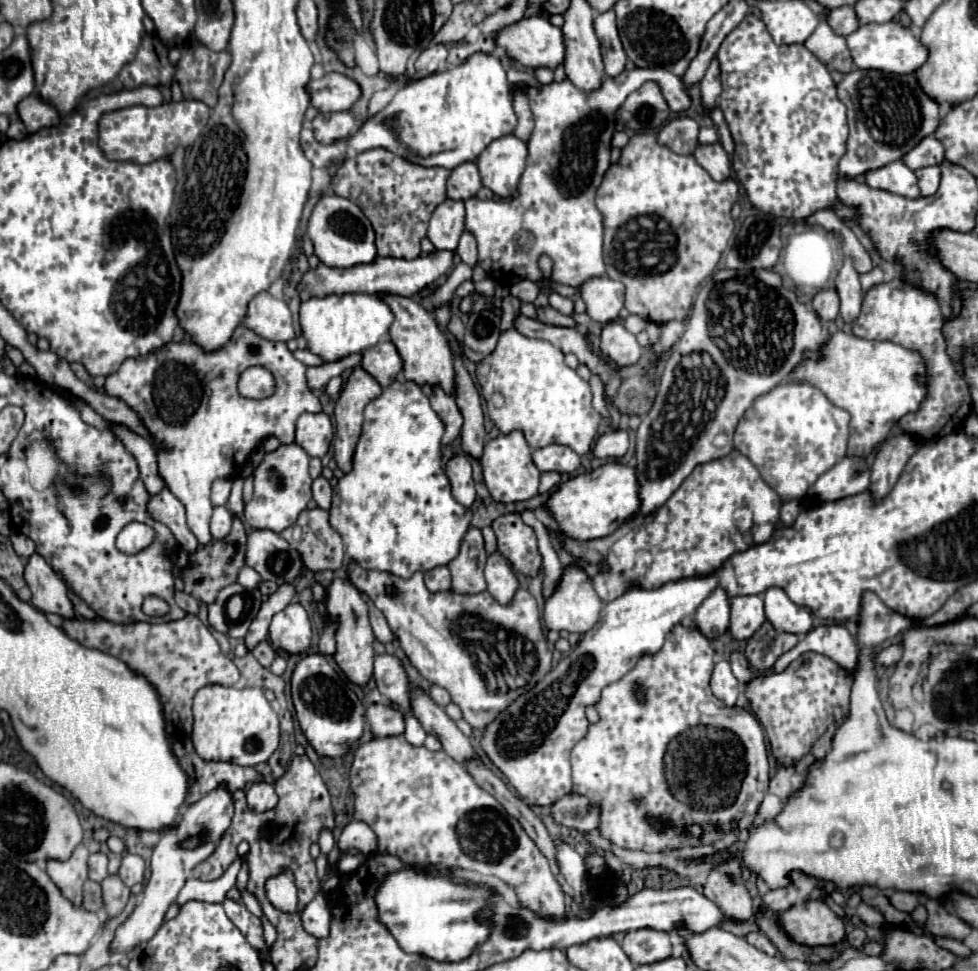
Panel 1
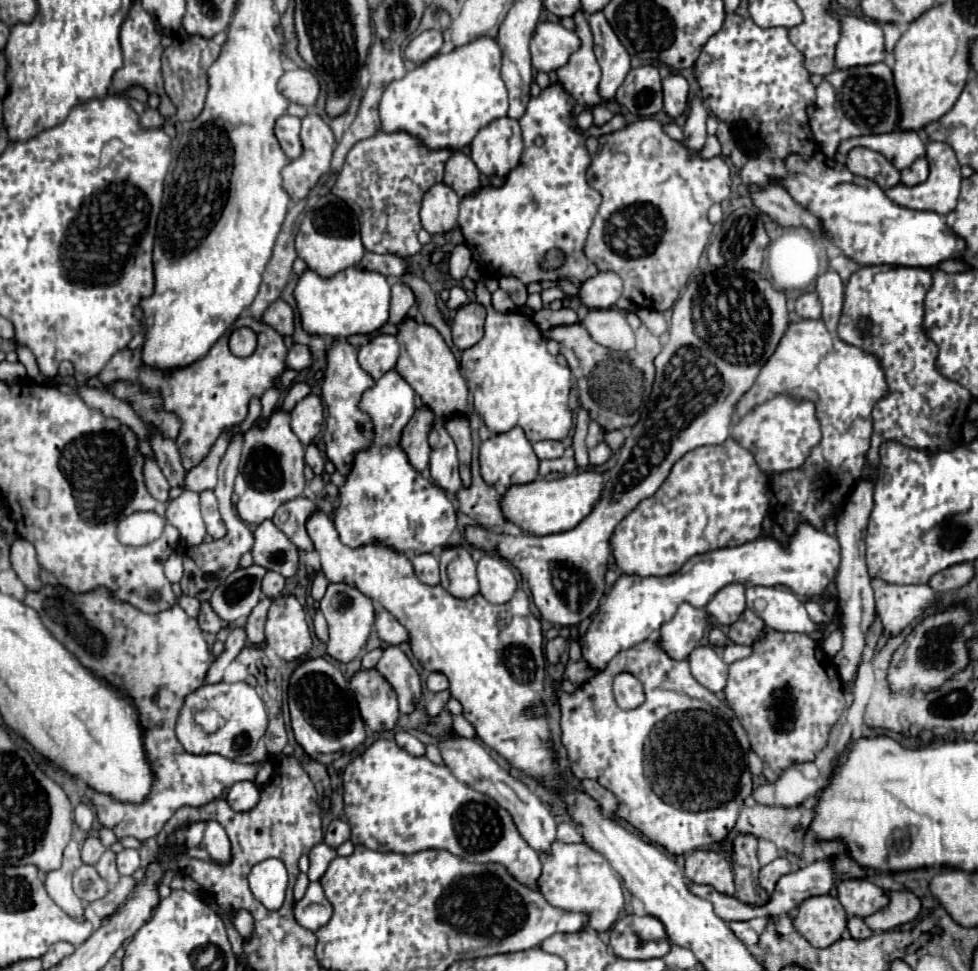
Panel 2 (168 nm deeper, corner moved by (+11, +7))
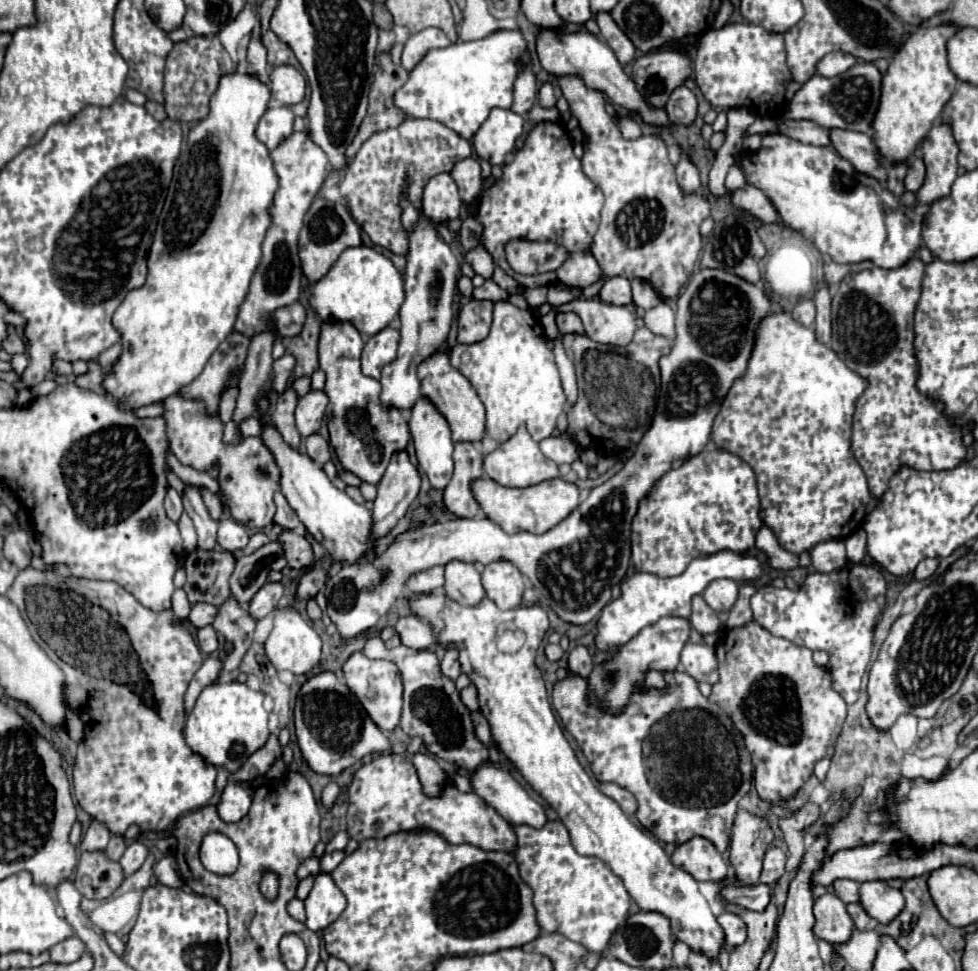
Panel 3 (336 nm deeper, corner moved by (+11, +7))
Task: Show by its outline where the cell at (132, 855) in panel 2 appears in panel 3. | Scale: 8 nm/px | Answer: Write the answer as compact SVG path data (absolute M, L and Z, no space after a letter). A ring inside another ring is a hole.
M133 842L131 846L127 846L125 854L123 854L121 860L119 860L125 876L129 876L129 874L133 874L135 870L139 870L141 864L145 862L145 858L147 858L147 848L145 848L143 844Z

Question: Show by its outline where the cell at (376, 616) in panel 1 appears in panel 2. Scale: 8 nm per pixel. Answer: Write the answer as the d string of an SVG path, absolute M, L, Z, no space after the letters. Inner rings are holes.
M377 606L375 632L389 646L397 646L397 644L409 642L409 632L405 630L405 626L401 626L397 622L397 618L391 612L387 612L383 606Z

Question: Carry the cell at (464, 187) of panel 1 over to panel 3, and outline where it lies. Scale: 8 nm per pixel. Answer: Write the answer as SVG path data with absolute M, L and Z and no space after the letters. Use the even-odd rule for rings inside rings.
M477 158L459 160L453 166L453 170L451 170L451 178L459 186L459 194L461 194L463 202L473 202L483 190L481 168L479 168L479 160Z

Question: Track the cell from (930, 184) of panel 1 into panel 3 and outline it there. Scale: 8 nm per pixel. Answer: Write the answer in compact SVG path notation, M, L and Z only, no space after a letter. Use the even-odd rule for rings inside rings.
M913 158L905 176L905 188L917 192L923 186L923 180L925 180L925 164L921 158Z

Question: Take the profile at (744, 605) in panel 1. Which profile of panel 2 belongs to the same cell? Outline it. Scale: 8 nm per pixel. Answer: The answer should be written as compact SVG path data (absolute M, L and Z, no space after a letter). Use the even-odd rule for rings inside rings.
M741 584L723 586L705 606L711 618L717 620L717 624L721 626L733 624L743 612L743 608L745 608L745 588Z

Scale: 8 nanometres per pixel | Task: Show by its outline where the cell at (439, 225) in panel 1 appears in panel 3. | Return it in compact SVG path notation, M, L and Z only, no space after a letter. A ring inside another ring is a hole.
M449 174L433 176L423 192L423 214L435 222L449 222L459 216L463 200Z

